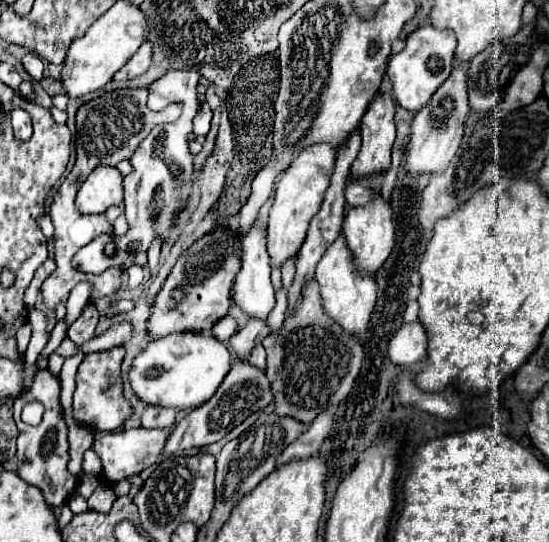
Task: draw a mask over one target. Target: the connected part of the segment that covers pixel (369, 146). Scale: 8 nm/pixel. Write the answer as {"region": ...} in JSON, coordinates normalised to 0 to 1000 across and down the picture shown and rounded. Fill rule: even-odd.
{"region":[[[689,170],[667,199],[667,210],[656,221],[659,269],[641,299],[641,321],[689,321],[710,306],[714,266],[721,255],[718,232],[721,192],[707,170]]]}

